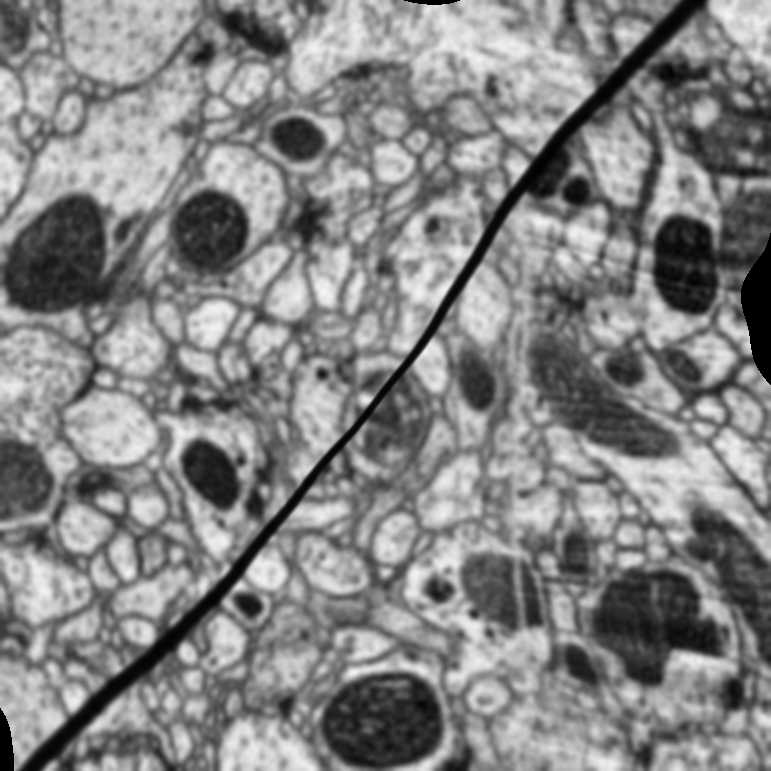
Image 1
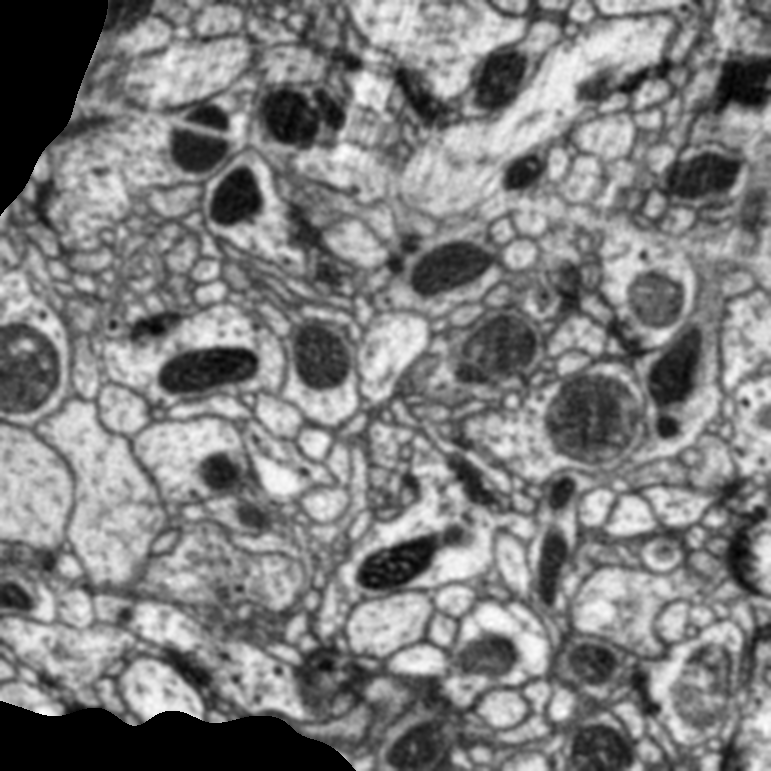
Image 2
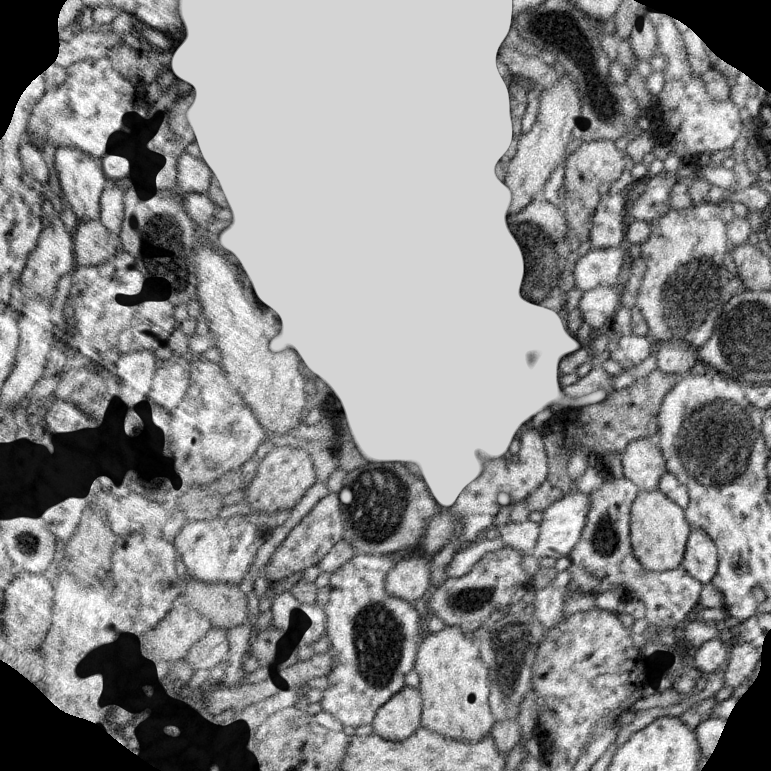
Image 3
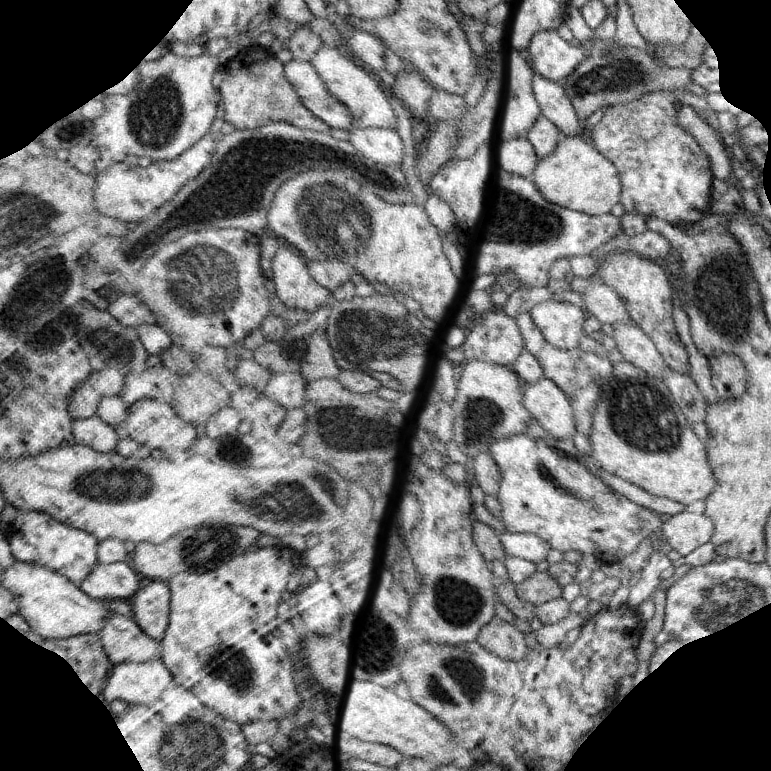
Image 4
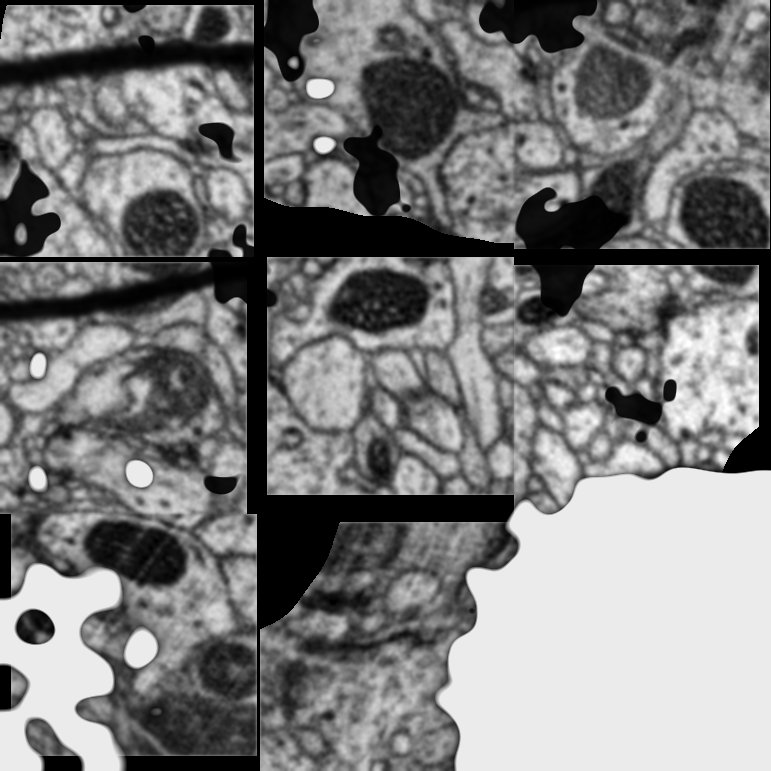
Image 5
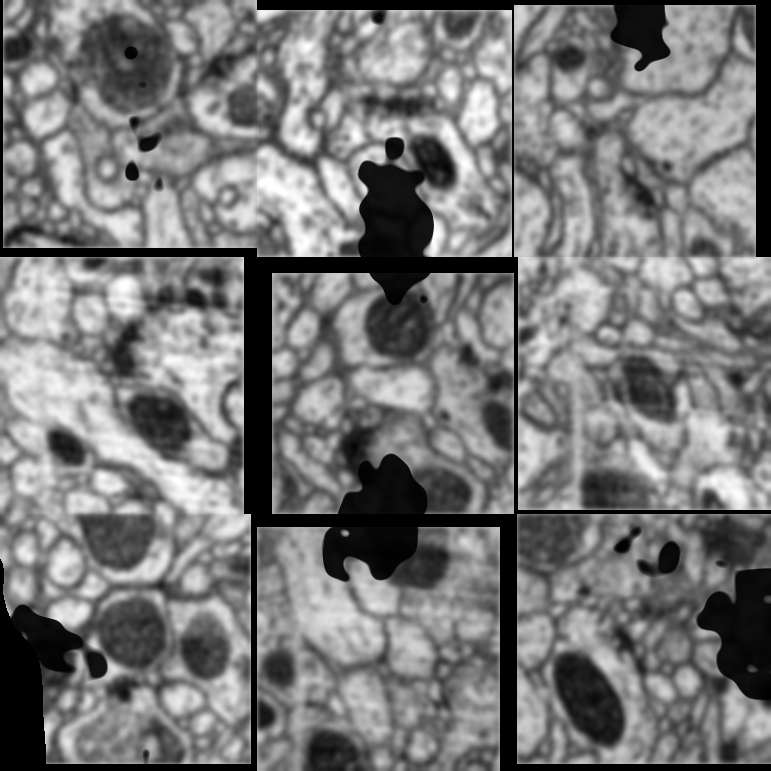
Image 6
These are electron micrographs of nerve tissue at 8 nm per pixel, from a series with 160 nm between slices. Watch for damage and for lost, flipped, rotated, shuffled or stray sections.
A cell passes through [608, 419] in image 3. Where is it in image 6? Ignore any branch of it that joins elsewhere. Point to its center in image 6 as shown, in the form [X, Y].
[191, 517]

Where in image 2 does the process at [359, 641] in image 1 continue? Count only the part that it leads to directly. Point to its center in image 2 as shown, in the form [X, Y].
[751, 328]

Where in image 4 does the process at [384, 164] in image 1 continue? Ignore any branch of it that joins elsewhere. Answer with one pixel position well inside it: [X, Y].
[529, 547]

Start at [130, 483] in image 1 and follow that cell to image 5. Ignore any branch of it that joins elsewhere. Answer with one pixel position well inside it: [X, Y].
[376, 453]

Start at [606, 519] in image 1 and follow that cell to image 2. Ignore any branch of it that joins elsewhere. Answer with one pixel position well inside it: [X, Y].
[611, 136]

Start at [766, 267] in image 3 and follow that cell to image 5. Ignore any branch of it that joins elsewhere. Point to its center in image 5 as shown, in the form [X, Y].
[580, 423]

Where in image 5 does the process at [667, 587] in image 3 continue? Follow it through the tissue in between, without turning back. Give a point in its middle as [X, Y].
[372, 290]

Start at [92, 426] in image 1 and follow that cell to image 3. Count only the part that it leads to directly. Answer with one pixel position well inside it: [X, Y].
[659, 530]

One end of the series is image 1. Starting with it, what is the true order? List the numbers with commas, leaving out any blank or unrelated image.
1, 5, 4, 2, 6, 3

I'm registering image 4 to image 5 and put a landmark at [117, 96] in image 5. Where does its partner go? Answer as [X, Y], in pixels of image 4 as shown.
[603, 531]

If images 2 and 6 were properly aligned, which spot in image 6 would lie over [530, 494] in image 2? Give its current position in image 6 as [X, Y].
[39, 20]

